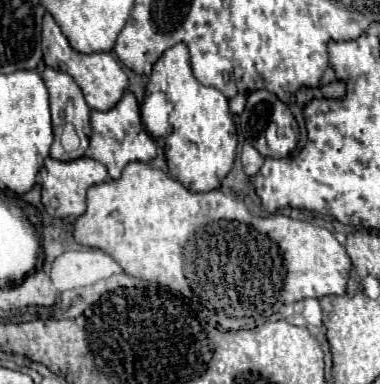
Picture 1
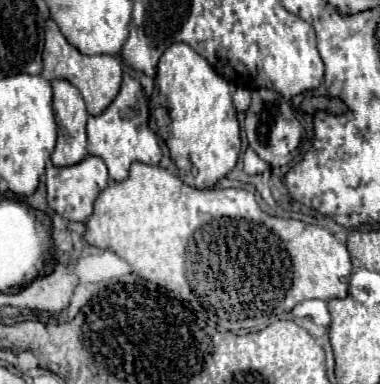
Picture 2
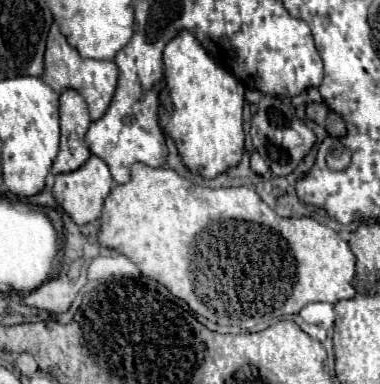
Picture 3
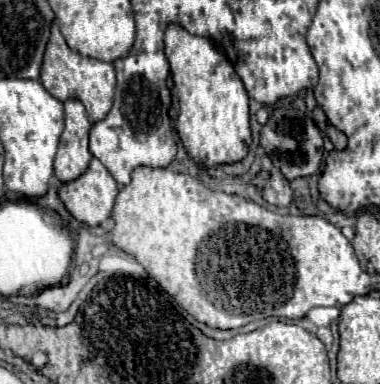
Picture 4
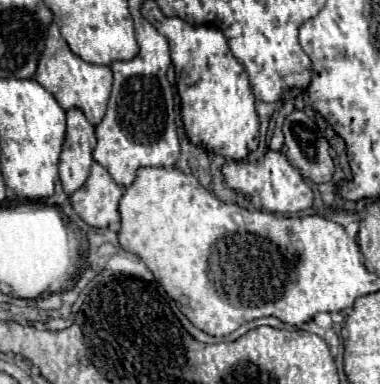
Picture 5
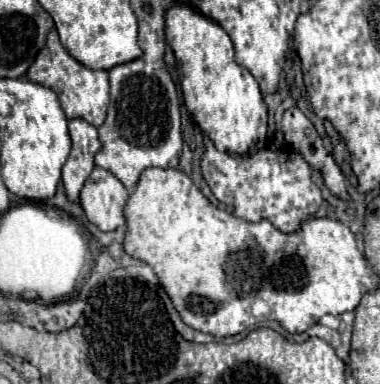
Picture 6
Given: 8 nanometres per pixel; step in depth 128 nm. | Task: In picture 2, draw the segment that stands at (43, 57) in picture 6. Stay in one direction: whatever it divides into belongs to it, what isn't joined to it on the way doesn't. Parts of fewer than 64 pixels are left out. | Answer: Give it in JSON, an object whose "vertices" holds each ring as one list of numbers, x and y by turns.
{"vertices":[[48,20,46,24,46,44,44,44,44,70,42,76,52,82,52,80,68,80,70,84,74,84,84,102,86,108,92,116,102,114,108,104,116,98,118,90,120,90,120,82,122,82,122,64,116,56,84,56,80,54,74,46,70,46,66,42,66,38,60,34,60,28,56,26,54,20]]}

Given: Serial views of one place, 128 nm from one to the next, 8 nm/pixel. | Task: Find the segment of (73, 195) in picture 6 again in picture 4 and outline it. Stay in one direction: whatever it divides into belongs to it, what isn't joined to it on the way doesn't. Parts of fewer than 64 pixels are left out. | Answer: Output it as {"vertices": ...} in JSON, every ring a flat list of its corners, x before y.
{"vertices":[[78,100,64,102,64,120,66,126,54,160,54,174,60,182,72,182,88,170,88,164,92,160,92,154,88,150,88,132,92,124]]}

